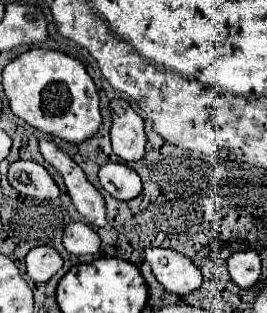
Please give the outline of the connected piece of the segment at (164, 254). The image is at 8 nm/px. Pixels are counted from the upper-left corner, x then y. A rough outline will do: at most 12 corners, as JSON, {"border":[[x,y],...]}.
{"border":[[147,247],[157,281],[183,297],[199,289],[201,271],[173,249]]}

